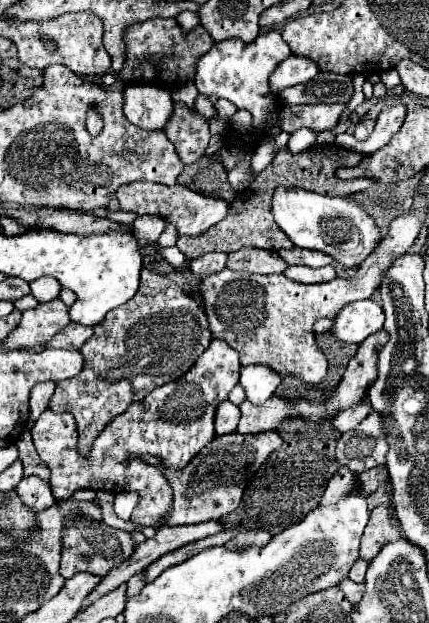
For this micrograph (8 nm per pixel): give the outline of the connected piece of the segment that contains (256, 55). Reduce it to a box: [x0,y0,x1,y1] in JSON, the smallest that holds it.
[194,29,290,145]

